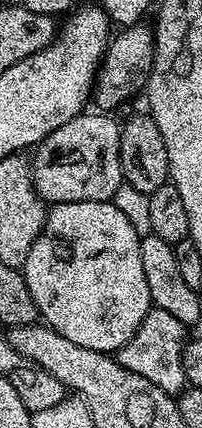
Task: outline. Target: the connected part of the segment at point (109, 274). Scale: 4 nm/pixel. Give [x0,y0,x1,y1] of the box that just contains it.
[21,201,153,353]

